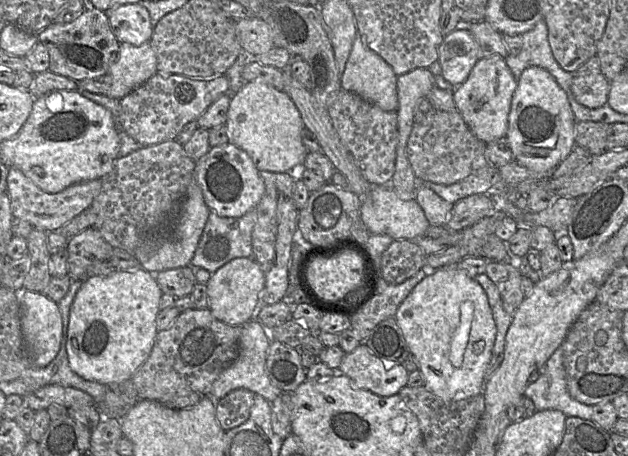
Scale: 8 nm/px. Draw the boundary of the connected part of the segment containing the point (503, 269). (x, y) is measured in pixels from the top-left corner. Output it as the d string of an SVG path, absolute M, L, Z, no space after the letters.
M488 261L485 274L497 286L504 309L513 315L524 299L520 270L511 263Z

